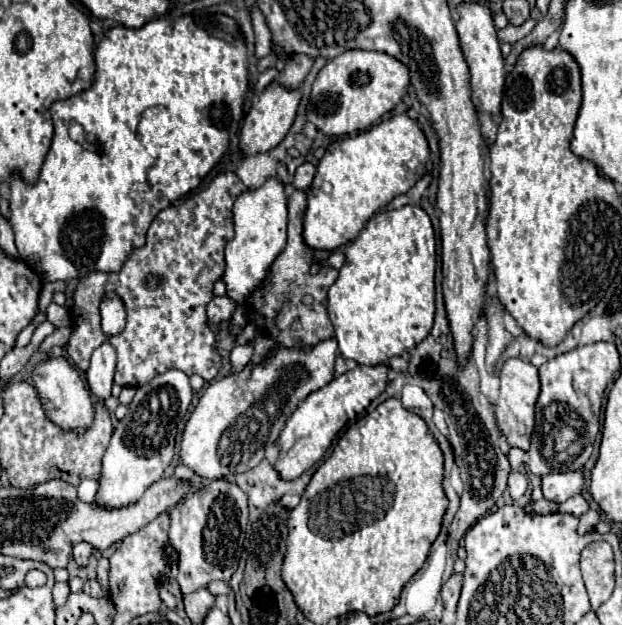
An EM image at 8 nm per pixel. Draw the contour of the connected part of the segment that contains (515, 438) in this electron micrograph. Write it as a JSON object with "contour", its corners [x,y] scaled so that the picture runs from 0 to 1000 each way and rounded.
{"contour":[[[820,573],[810,579],[804,592],[804,630],[794,646],[794,659],[801,669],[801,682],[807,694],[817,701],[820,714],[833,714],[846,720],[852,714],[852,691],[859,688],[859,646],[868,627],[865,592],[839,573]]]}

